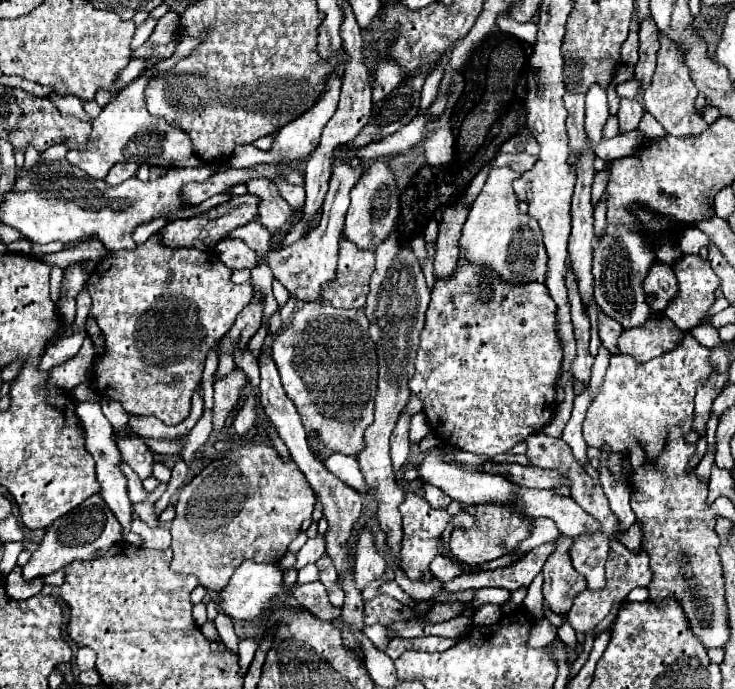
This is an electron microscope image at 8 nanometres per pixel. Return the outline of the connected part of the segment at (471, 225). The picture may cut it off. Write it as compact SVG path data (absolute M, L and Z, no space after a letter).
M494 168L482 188L482 192L478 194L478 198L472 202L468 218L462 226L462 238L460 238L460 260L464 260L466 264L474 266L474 270L492 270L494 274L498 274L502 280L506 280L508 284L528 284L528 282L544 282L544 274L546 274L546 250L542 244L542 232L538 228L538 222L534 218L530 218L528 214L520 214L518 212L518 200L514 196L512 190L512 182L514 178L518 178L520 174L514 172L512 168Z

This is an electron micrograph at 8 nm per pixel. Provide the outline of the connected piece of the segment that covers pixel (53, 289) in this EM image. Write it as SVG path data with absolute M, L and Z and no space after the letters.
M54 266L50 275L50 296L52 301L56 304L60 299L60 287L63 278L63 269L58 266Z

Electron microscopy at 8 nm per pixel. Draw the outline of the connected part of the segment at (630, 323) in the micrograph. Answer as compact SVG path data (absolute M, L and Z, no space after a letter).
M606 228L604 238L594 240L594 300L604 314L620 322L624 328L642 326L650 316L652 308L646 302L644 280L650 266L656 262L654 244L644 240L640 234L626 228Z

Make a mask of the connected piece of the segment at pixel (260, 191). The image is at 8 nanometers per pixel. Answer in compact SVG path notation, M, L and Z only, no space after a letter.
M254 178L246 182L248 192L262 198L260 210L258 210L258 222L270 230L272 234L280 232L284 226L288 226L288 232L294 230L294 212L286 204L286 200L278 194L278 188L268 178Z

